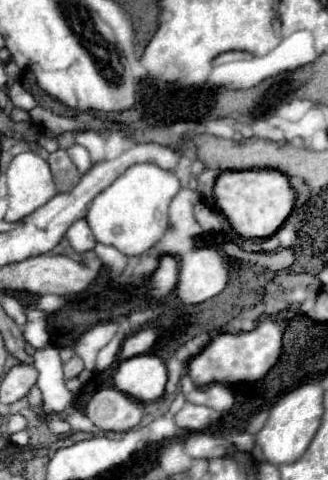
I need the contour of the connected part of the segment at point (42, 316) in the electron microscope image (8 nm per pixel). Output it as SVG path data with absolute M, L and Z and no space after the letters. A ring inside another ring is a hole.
M35 305L25 307L27 315L27 325L25 325L25 339L31 343L31 347L45 347L49 343L49 333L47 333L47 319L51 317L49 311L41 311Z

